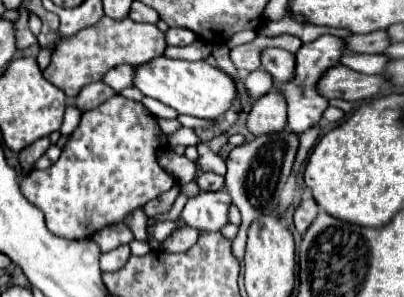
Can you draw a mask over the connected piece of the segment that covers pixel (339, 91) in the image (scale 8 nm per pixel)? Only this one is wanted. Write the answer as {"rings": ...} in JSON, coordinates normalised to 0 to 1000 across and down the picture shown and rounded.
{"rings":[[[832,215],[797,249],[782,296],[787,316],[802,323],[807,337],[847,330],[861,343],[886,343],[931,323],[950,283],[955,263],[946,249],[926,249],[926,256],[886,249],[847,215]]]}

